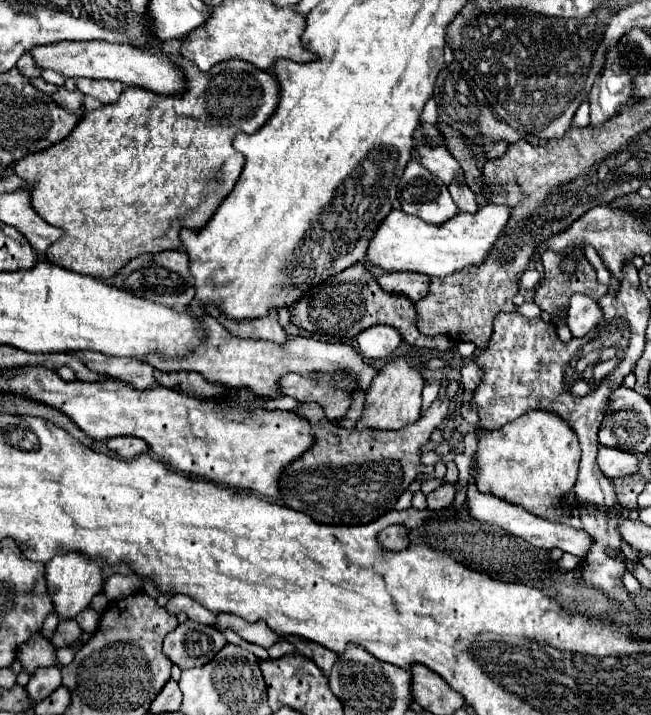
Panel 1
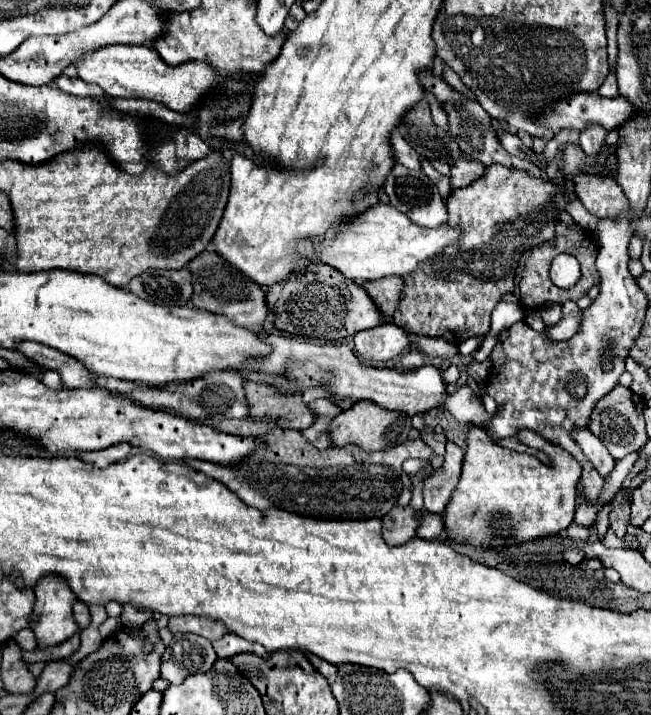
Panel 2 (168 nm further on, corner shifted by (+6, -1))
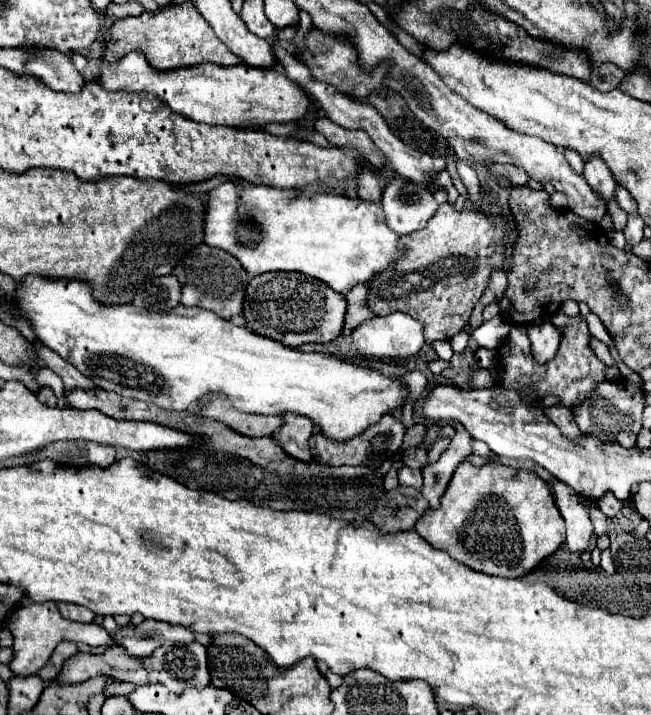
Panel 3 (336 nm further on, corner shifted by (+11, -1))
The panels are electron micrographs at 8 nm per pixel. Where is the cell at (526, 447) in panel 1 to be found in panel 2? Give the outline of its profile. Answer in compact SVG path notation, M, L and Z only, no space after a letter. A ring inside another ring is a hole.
M471 427L467 431L463 475L443 513L447 539L499 551L501 547L559 535L569 527L575 515L581 465L571 453L541 439L539 435L533 435L533 431L519 431L517 437L521 437L521 443L527 447L541 447L541 451L549 451L549 455L553 455L553 467L545 467L533 455L509 451L497 445L483 429Z

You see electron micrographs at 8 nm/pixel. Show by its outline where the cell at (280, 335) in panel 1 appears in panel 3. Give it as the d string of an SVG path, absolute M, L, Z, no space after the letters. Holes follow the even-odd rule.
M200 245L192 249L182 261L176 265L174 275L178 277L182 285L182 299L180 303L184 307L202 307L208 311L214 311L222 319L232 319L234 315L242 315L242 303L244 303L244 287L248 287L250 275L244 271L240 261L234 255L228 255L226 251L220 251L218 247Z

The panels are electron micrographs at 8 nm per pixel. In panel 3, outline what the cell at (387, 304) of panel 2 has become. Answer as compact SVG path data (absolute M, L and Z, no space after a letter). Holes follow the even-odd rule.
M358 283L346 293L348 299L348 311L346 311L346 323L344 333L350 335L352 329L358 327L358 323L364 323L368 319L374 319L376 315L368 307L368 283Z

